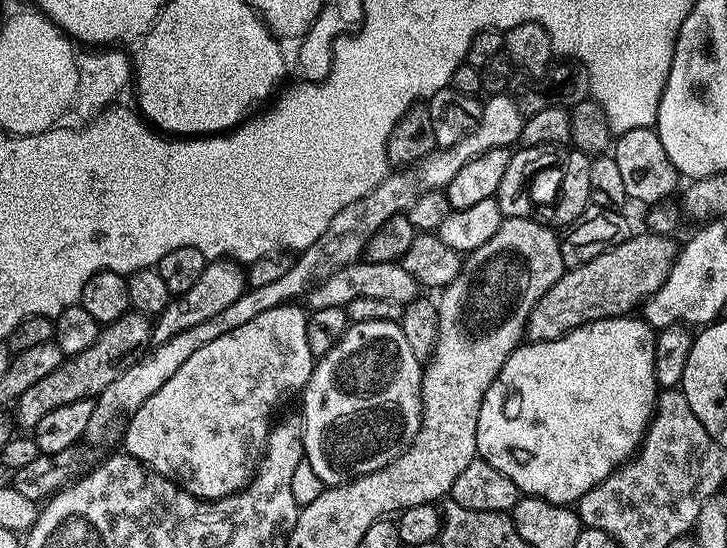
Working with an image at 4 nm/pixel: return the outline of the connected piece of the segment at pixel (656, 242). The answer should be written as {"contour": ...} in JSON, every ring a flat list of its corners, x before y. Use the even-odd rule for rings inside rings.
{"contour":[[633,234,628,240,598,254,588,262,582,262,577,268,570,268,538,298,538,302,530,310,526,321,526,336,529,341,557,340,575,328,583,324,589,324,595,320,605,320,615,316,627,316,635,313,643,305,648,297,653,296,662,286,662,282,668,277,668,271,672,268,672,262,676,259,677,245,672,245,668,238,662,236,639,236]]}

